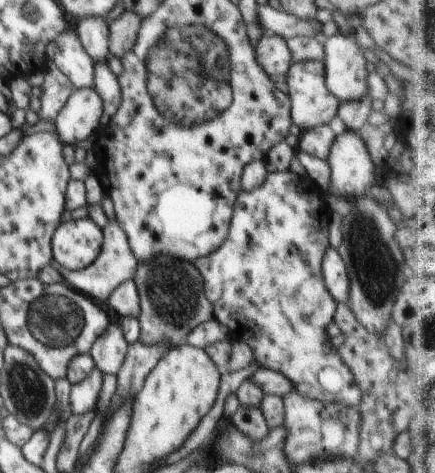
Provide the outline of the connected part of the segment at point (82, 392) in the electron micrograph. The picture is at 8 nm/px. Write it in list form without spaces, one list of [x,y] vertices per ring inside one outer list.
[[[94,368],[80,383],[71,385],[69,404],[73,414],[96,411],[96,404],[102,389],[102,372]]]

